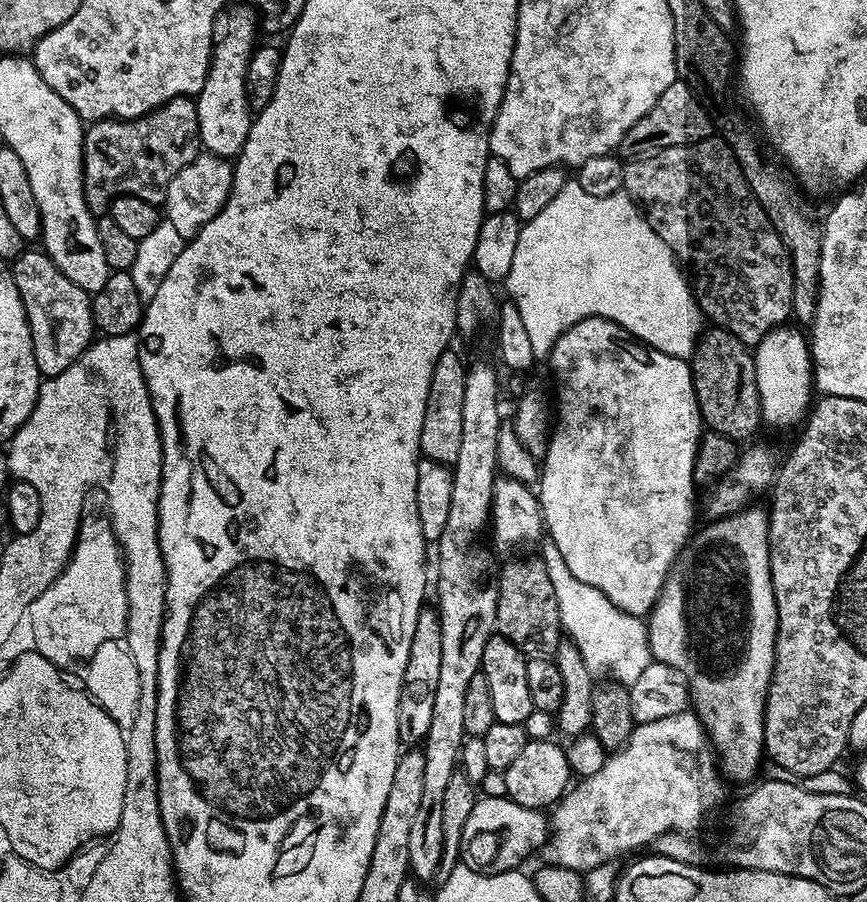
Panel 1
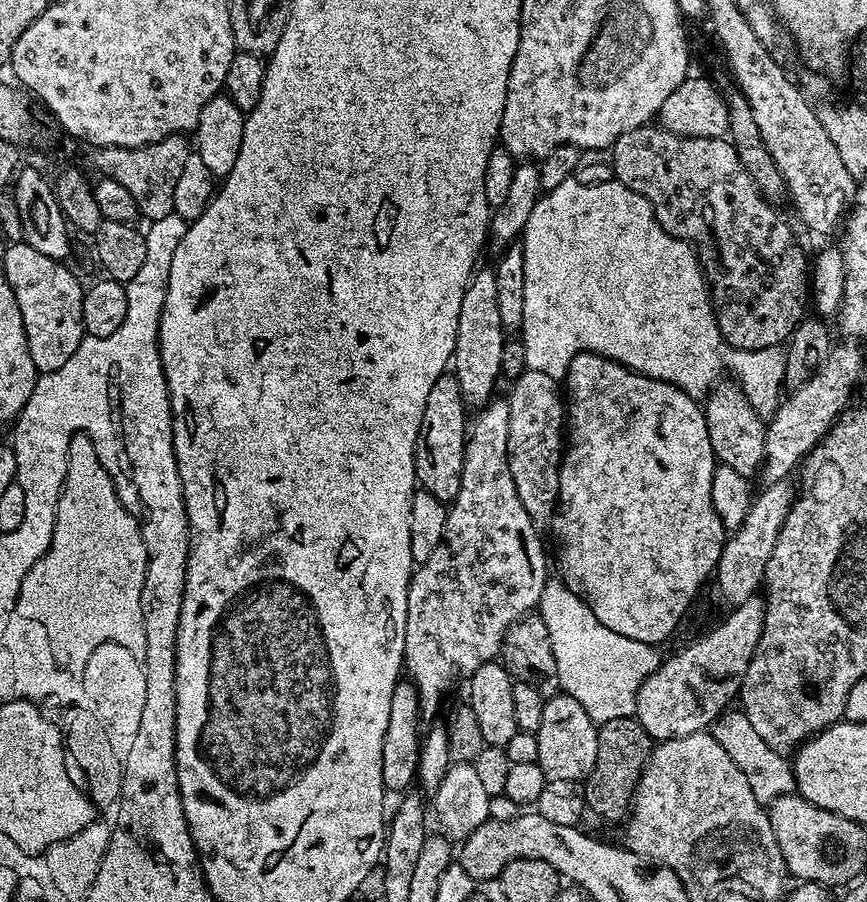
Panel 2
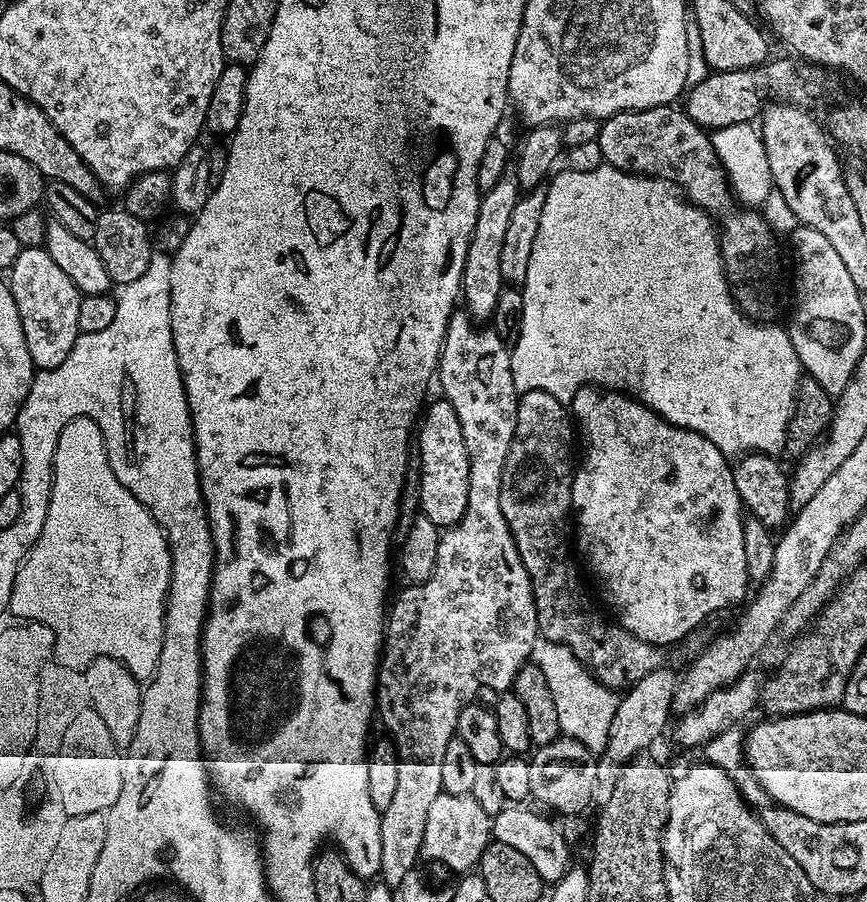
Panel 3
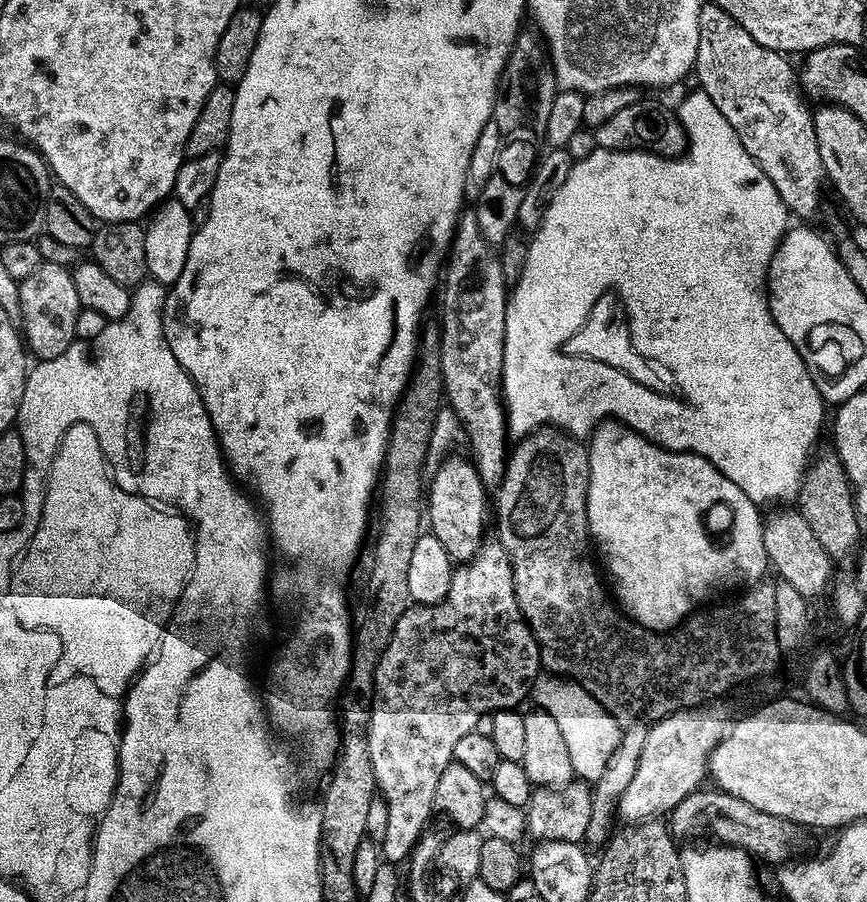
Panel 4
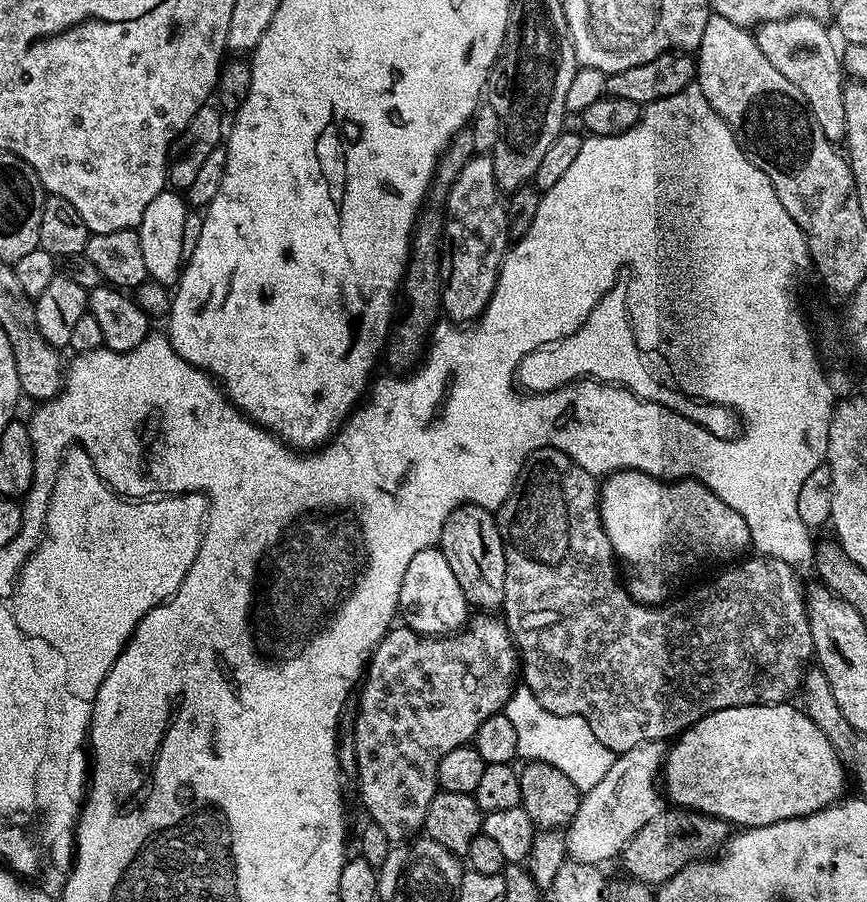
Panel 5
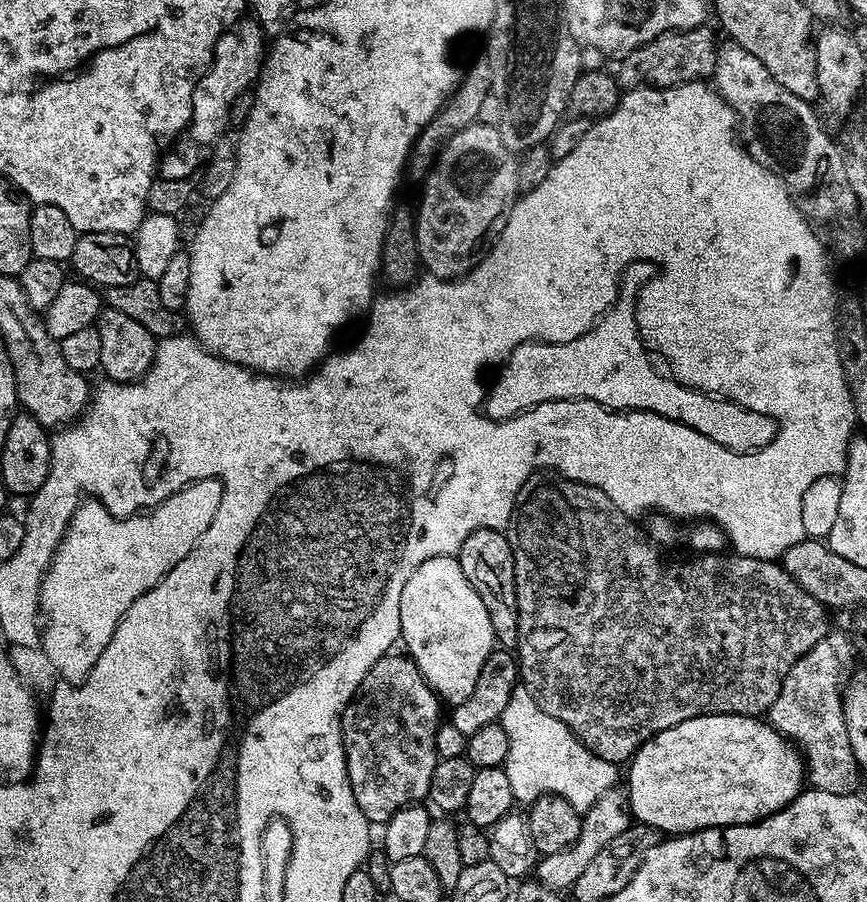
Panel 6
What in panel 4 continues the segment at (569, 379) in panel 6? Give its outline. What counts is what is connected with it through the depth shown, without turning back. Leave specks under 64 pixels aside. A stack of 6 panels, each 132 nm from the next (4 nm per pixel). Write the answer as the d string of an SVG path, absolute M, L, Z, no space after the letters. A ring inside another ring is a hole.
M611 290L604 292L602 298L598 298L598 302L594 302L586 322L582 322L580 329L565 342L562 351L568 356L583 358L593 364L614 366L614 370L622 370L622 374L634 378L634 382L638 382L650 390L659 393L665 391L664 380L660 377L662 375L661 369L653 361L638 354L632 347L632 335L628 329L628 315L624 313L624 305L621 304L619 296Z

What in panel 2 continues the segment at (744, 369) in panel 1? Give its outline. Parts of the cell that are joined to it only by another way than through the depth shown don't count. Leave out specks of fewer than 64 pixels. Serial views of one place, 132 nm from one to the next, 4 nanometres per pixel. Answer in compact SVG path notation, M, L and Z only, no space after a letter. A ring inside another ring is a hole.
M719 383L709 393L703 407L707 429L710 432L711 448L719 463L730 466L738 474L752 478L763 467L767 425L763 416L750 406L749 399L738 384L724 383Z

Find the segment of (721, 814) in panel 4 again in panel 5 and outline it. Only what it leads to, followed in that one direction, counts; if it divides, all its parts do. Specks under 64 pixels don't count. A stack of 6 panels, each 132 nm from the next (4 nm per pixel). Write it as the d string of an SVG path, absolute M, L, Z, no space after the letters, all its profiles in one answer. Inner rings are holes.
M673 807L671 809L672 812L669 810L663 810L658 813L656 818L651 819L650 822L647 822L646 826L642 827L642 830L638 830L636 834L632 838L630 838L628 844L625 846L623 853L622 853L622 861L624 860L624 868L629 877L633 880L641 880L643 884L647 884L649 886L659 886L664 884L671 876L674 874L678 874L681 870L685 868L688 864L693 864L696 860L702 860L705 858L712 858L717 855L723 849L724 845L728 843L730 839L730 825L726 820L719 820L716 816L707 816L705 812L690 812L686 808L677 808Z

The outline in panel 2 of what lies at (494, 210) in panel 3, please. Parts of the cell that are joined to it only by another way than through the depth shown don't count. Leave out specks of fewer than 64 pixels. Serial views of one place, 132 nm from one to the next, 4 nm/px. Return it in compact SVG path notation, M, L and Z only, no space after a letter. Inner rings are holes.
M481 267L462 294L462 310L458 314L458 334L452 351L451 367L469 409L479 410L493 399L496 383L501 383L502 350L506 333L498 315L498 282L491 267Z

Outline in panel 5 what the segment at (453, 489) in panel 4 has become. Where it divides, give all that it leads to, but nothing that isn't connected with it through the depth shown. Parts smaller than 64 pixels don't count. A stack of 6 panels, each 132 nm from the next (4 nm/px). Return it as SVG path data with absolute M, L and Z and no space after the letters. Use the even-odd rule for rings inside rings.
M463 504L446 518L438 545L441 554L450 562L458 586L473 609L492 614L504 607L506 586L506 553L495 515L477 504Z

